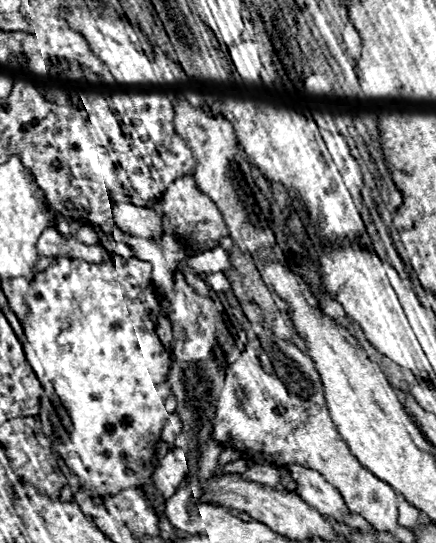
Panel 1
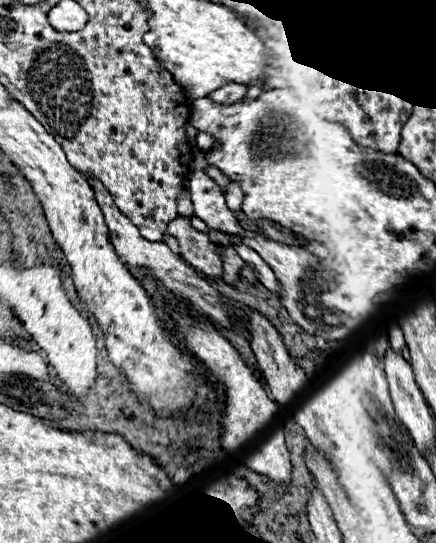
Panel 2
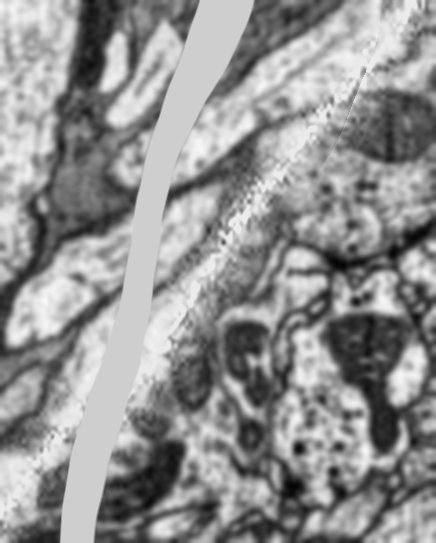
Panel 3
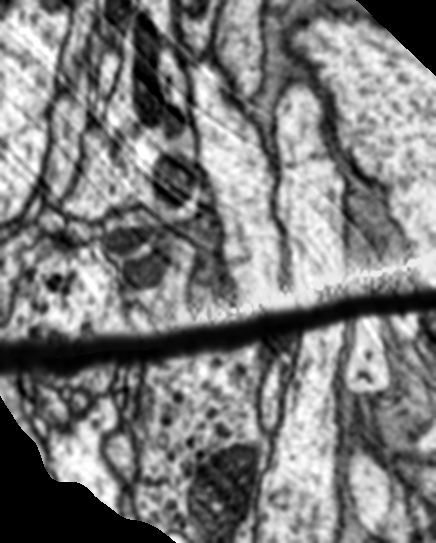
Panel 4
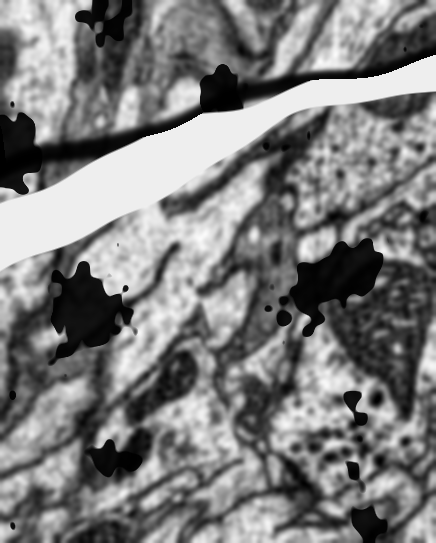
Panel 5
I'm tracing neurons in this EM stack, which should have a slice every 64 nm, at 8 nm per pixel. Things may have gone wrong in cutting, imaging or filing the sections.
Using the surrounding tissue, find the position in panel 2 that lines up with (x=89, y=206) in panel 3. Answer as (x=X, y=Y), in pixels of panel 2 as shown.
(x=184, y=405)

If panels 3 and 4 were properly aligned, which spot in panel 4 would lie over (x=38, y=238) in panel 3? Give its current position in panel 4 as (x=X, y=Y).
(x=357, y=162)

